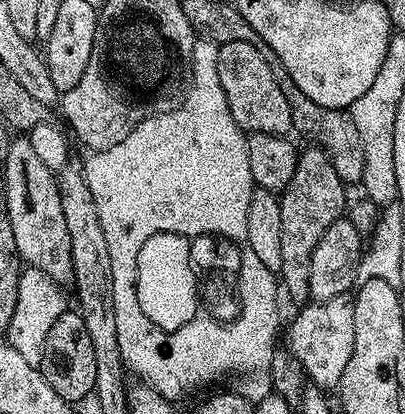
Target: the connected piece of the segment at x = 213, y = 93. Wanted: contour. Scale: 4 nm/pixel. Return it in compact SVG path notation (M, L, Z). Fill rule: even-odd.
M209 38L199 39L194 45L192 62L188 66L190 93L187 94L186 101L175 112L162 112L159 116L151 115L149 118L140 121L130 131L128 138L124 138L124 142L120 142L103 152L87 155L86 164L84 163L84 175L88 189L94 188L92 198L98 196L98 200L95 202L96 212L99 214L100 226L106 224L103 232L126 232L126 228L130 228L130 232L134 232L134 236L130 236L130 240L134 240L134 244L138 244L138 240L146 240L146 232L158 232L158 228L170 228L170 232L224 234L234 236L234 240L242 240L242 236L248 238L248 202L252 202L252 194L256 187L252 178L252 170L248 166L248 146L246 145L248 136L232 118L232 110L228 110L228 98L224 98L224 86L220 86L220 73L216 70L217 57L218 45ZM110 212L114 212L114 216L126 216L126 220L114 220L114 216L110 216Z

